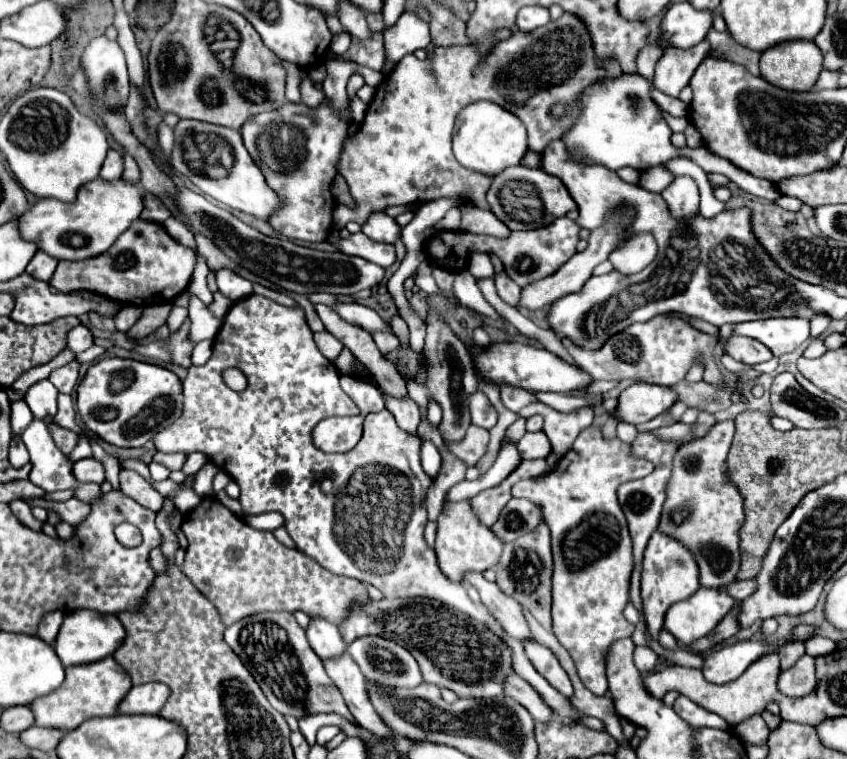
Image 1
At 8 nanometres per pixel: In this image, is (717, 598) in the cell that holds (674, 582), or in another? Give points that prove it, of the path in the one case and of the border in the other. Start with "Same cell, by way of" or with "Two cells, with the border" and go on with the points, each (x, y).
Two cells, with the border (664, 628), (664, 618), (671, 605), (687, 600), (702, 586)

